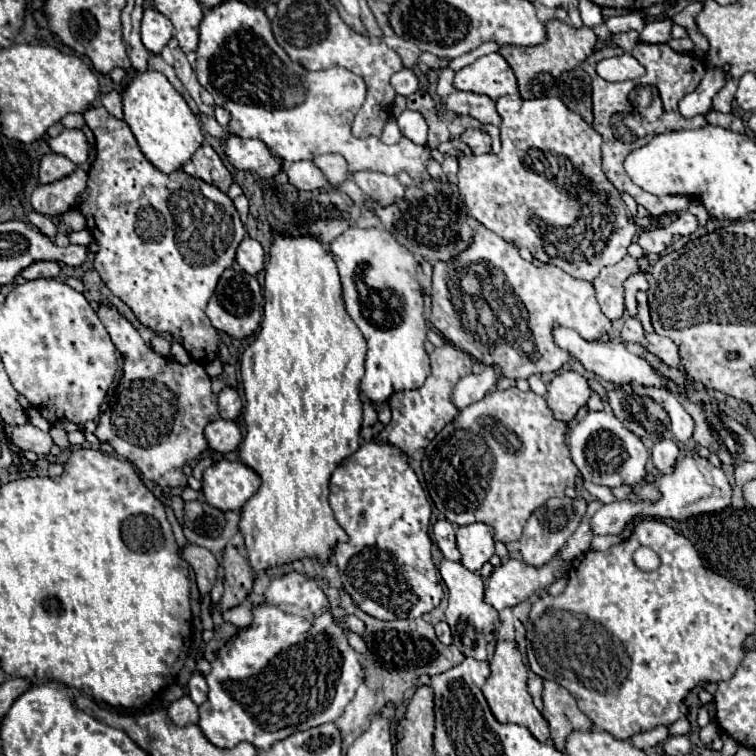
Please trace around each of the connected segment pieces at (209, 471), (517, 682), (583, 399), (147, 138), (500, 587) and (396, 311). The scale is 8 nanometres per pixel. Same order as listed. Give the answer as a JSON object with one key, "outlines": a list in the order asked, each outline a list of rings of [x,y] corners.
{"outlines":[[[[219,461],[203,471],[203,497],[221,511],[239,511],[259,485],[257,473],[241,461]]],[[[497,641],[493,659],[491,659],[491,675],[483,685],[483,695],[493,711],[493,715],[501,721],[501,723],[517,723],[527,727],[533,737],[541,743],[547,743],[549,739],[549,725],[547,721],[541,717],[541,713],[535,709],[531,695],[527,691],[527,667],[523,665],[523,657],[517,649],[515,641]]],[[[561,371],[547,385],[545,401],[555,419],[569,423],[575,417],[575,413],[587,403],[589,395],[591,389],[585,377],[581,377],[575,371]]],[[[159,71],[137,73],[123,89],[123,121],[131,127],[143,155],[163,173],[181,169],[203,143],[197,117],[187,107],[185,99],[173,89],[167,77]]],[[[557,557],[539,571],[535,571],[533,567],[523,567],[523,561],[509,559],[489,575],[483,599],[497,611],[515,607],[521,601],[529,599],[533,591],[539,593],[547,589],[557,575]]],[[[349,227],[327,251],[339,267],[345,309],[367,341],[361,391],[373,403],[385,403],[395,391],[419,389],[431,367],[429,355],[423,349],[427,323],[423,319],[423,293],[415,279],[415,257],[403,251],[391,233],[377,227]]]]}

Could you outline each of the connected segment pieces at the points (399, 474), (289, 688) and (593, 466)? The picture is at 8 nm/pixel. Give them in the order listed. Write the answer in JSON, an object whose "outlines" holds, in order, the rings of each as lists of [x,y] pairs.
{"outlines":[[[[367,441],[357,449],[357,453],[353,453],[345,463],[335,469],[329,489],[329,501],[335,519],[349,535],[349,543],[335,549],[335,559],[339,565],[343,587],[351,595],[353,603],[367,615],[383,621],[421,617],[423,613],[435,609],[443,599],[443,589],[437,581],[437,567],[431,559],[431,507],[423,487],[419,485],[417,475],[409,469],[409,461],[403,459],[403,455],[399,455],[399,451],[395,451],[395,447],[387,443]]],[[[299,573],[273,579],[265,591],[265,599],[269,605],[253,609],[253,625],[237,633],[229,651],[217,655],[211,663],[211,673],[205,677],[209,695],[207,701],[199,705],[197,725],[213,745],[223,749],[231,749],[241,741],[247,741],[257,749],[267,749],[275,741],[297,731],[331,723],[343,713],[361,683],[357,653],[347,645],[343,629],[331,621],[329,601],[315,581],[309,581]]],[[[609,411],[587,413],[587,417],[571,429],[569,449],[571,449],[571,461],[579,469],[581,477],[589,483],[617,487],[621,483],[635,485],[645,477],[645,463],[649,459],[645,445]]]]}

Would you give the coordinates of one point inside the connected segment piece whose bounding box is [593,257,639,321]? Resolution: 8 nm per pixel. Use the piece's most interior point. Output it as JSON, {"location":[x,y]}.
{"location":[609,287]}

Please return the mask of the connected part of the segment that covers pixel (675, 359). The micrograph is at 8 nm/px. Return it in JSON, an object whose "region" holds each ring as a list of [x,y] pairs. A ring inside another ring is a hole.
{"region":[[[647,333],[645,339],[647,339],[647,347],[645,349],[649,353],[653,353],[655,357],[659,357],[665,365],[669,365],[673,369],[683,369],[681,357],[679,357],[679,347],[671,339],[655,335],[655,333]]]}

